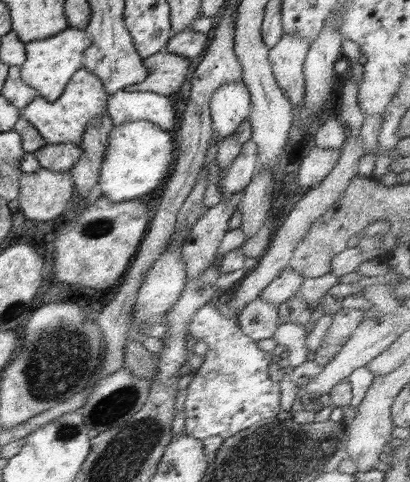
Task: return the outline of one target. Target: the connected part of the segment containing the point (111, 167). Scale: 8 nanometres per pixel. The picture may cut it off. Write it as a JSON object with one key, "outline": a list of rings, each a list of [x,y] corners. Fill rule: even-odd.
{"outline":[[[147,120],[125,122],[124,124],[114,126],[109,132],[108,144],[98,175],[99,189],[101,189],[102,196],[109,198],[111,202],[121,202],[137,199],[137,197],[141,197],[145,193],[160,191],[159,183],[165,179],[167,169],[171,165],[171,161],[173,161],[173,153],[177,150],[174,138],[174,132],[165,131]]]}

